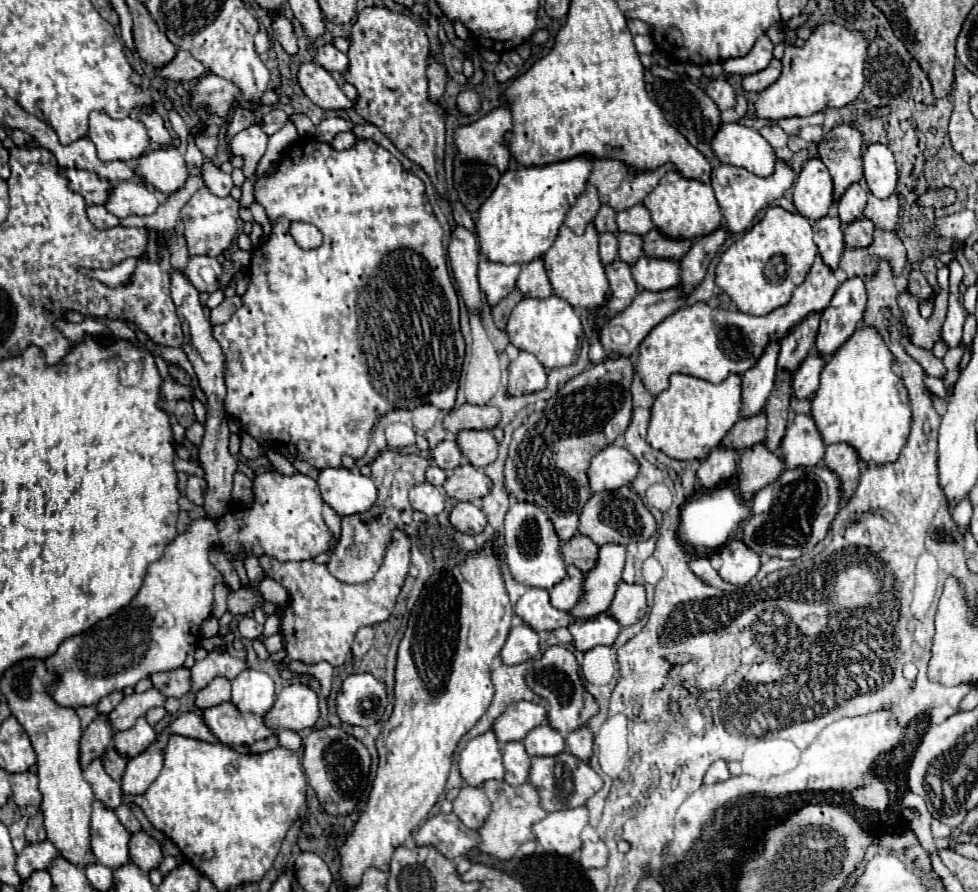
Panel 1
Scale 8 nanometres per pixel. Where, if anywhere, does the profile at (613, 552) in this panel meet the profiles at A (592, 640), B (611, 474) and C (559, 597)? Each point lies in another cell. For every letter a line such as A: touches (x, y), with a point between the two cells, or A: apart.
A: touches (591, 616)
B: apart
C: touches (582, 594)

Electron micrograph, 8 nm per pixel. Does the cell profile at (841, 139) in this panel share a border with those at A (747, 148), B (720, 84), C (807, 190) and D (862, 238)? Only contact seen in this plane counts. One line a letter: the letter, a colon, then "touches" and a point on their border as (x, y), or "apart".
A: apart
B: apart
C: touches (831, 177)
D: apart

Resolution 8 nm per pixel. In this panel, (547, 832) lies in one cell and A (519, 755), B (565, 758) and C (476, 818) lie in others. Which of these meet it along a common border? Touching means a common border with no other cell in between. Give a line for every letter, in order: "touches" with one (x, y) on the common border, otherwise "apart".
A: apart
B: touches (565, 808)
C: apart

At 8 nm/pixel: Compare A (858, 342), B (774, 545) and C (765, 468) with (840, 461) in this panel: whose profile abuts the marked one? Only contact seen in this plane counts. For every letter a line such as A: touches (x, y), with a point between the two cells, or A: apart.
A: touches (850, 445)
B: touches (837, 476)
C: apart

